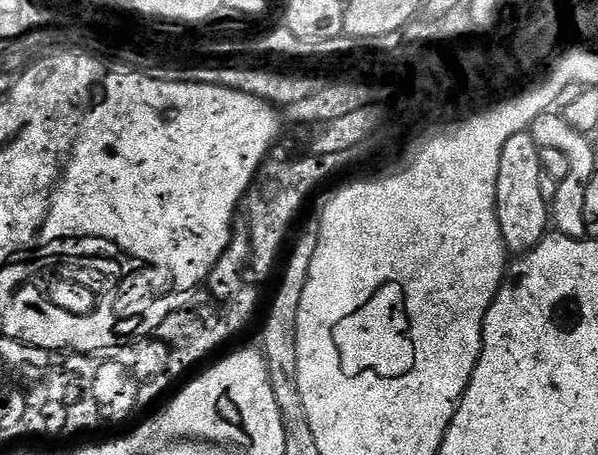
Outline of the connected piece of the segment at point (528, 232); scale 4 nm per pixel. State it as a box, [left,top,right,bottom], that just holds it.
[496,132,548,252]

